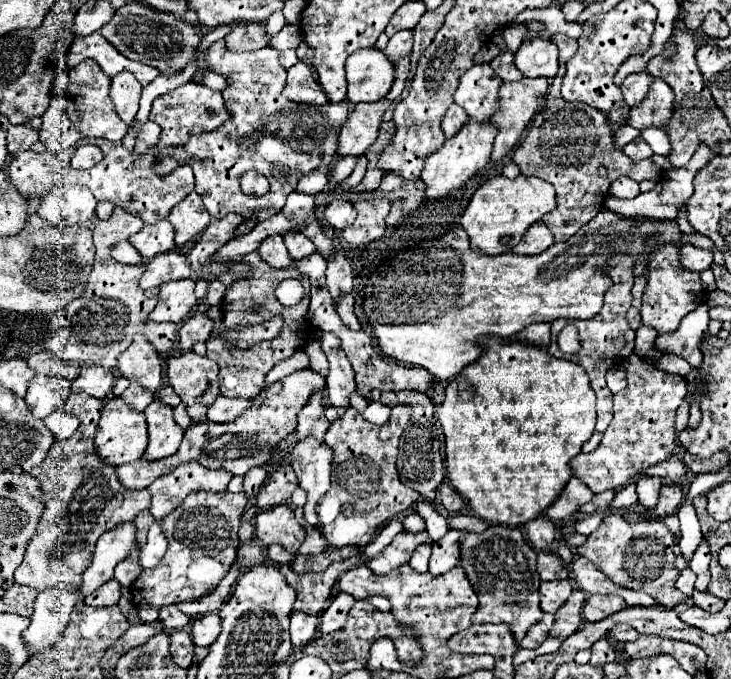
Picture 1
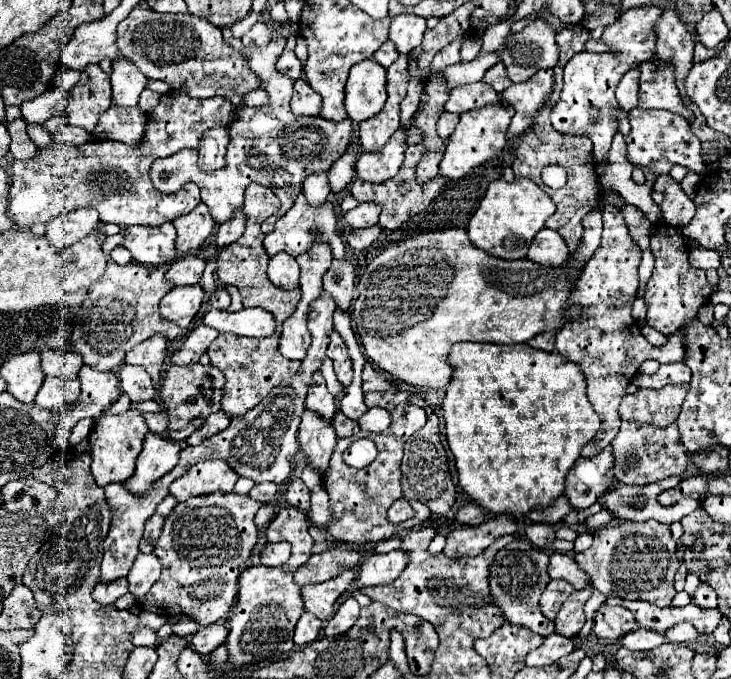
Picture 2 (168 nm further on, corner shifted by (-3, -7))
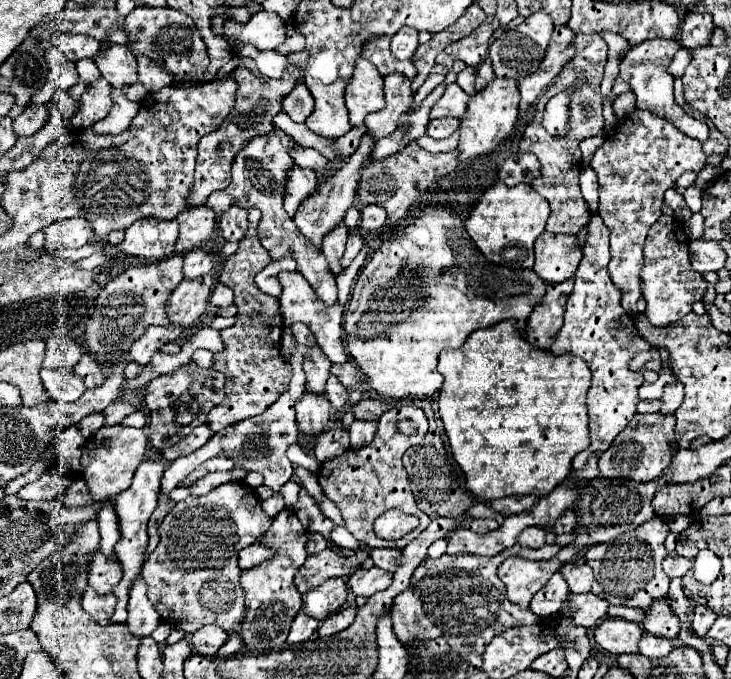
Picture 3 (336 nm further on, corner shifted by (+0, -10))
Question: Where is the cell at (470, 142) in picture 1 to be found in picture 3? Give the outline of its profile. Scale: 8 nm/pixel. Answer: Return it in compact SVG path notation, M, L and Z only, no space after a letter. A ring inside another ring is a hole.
M492 79L482 91L478 91L472 101L468 103L468 111L464 113L460 121L460 157L458 161L466 161L472 157L478 157L482 153L492 151L502 139L508 137L512 131L516 119L518 119L518 103L520 103L520 93L518 93L518 81L516 79Z

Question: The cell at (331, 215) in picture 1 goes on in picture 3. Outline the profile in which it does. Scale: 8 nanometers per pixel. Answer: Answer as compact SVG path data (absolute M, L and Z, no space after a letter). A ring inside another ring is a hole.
M368 205L362 209L362 217L360 217L360 227L366 231L374 231L380 229L386 221L386 211L380 205Z

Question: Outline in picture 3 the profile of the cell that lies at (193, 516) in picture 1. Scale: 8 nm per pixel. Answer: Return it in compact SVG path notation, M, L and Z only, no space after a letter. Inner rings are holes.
M244 481L224 483L208 495L190 495L188 499L176 503L172 511L164 517L160 525L160 543L156 551L148 555L148 561L142 569L142 577L148 585L148 599L160 613L162 621L170 623L172 627L184 629L190 635L204 625L218 625L228 633L238 631L240 623L246 617L244 591L240 585L242 569L238 567L238 551L248 545L254 545L270 529L270 525L272 519L262 511L260 499L256 497L254 489L250 489Z

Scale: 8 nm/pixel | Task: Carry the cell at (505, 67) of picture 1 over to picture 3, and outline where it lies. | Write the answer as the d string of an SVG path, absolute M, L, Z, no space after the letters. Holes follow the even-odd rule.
M482 61L482 63L476 67L476 91L482 91L494 77L496 77L496 75L494 75L494 71L492 71L490 61Z

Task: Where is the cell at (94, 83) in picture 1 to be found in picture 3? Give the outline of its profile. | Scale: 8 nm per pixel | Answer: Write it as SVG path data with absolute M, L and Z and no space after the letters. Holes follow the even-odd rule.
M104 77L94 81L88 87L88 91L84 91L80 111L72 117L72 125L74 127L92 127L100 119L104 119L110 113L110 109L112 109L110 89L112 87L110 87L110 83Z

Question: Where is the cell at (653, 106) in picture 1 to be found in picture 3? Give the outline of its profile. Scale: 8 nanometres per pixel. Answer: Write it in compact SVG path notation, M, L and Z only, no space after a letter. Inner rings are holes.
M636 109L630 113L622 123L612 127L606 133L606 141L592 153L590 161L584 165L592 167L594 173L598 175L598 193L600 193L600 207L598 215L604 219L604 225L610 229L610 249L612 249L612 259L610 259L610 279L612 283L622 291L622 307L628 315L636 315L636 303L642 297L640 291L640 267L644 263L642 249L644 241L648 235L648 229L656 223L656 219L662 215L660 207L664 203L664 191L674 187L678 177L686 171L696 171L700 173L706 165L706 155L702 151L702 143L684 135L678 127L668 123L666 119L660 119L652 115L650 111L640 111Z

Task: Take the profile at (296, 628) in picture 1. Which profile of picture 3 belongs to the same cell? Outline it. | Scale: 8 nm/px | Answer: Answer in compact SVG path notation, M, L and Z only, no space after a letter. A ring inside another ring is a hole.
M300 611L296 615L296 619L292 621L292 627L290 627L290 633L288 633L288 645L296 645L296 643L308 641L318 627L320 627L320 621L312 619L304 611Z

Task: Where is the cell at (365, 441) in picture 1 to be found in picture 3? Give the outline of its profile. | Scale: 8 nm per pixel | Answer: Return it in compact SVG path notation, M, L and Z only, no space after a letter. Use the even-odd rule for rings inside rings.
M398 403L394 405L390 411L386 411L380 421L378 421L378 431L376 437L370 445L362 447L362 449L348 449L344 455L334 457L330 461L326 461L320 471L318 471L318 483L324 491L324 495L340 509L344 521L346 521L346 529L362 543L366 543L368 547L388 547L388 549L404 549L410 541L414 541L428 525L430 525L430 517L426 513L422 513L416 505L416 499L412 495L410 489L410 481L408 481L408 473L402 465L402 455L406 453L408 447L422 443L424 435L428 433L428 419L424 415L424 411L416 405L410 403ZM402 419L410 419L418 425L418 433L406 437L402 433L396 431L396 423ZM388 509L400 509L404 513L412 513L420 519L418 529L414 529L412 533L408 533L406 537L398 539L398 541L384 541L378 539L372 523L376 517L380 517L382 513L386 513Z

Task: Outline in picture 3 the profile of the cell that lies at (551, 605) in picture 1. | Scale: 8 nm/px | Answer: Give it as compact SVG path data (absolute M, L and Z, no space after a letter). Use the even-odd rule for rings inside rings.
M556 571L550 581L532 597L530 601L530 609L540 615L540 617L548 617L560 611L562 603L568 597L568 583L564 581L564 577L560 575L560 571Z

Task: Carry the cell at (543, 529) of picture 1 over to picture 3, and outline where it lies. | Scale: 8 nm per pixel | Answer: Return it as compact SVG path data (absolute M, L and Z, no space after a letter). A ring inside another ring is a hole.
M526 527L520 535L518 535L518 545L522 547L532 547L538 549L544 545L544 529L540 527Z

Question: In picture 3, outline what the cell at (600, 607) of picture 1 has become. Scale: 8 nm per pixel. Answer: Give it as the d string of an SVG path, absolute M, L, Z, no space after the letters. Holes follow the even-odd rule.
M604 619L594 629L594 641L606 649L608 653L638 653L638 641L642 637L642 629L638 623L624 619Z

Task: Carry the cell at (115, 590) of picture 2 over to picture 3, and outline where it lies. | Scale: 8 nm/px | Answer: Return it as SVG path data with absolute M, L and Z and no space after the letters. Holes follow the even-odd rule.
M96 551L88 561L88 581L100 593L112 593L122 579L122 567L116 559L110 559Z

